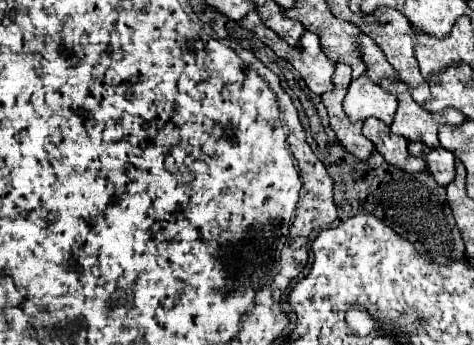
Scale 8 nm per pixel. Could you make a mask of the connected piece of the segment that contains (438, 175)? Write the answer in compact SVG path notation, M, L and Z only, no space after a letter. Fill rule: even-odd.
M418 142L408 144L408 152L410 156L422 158L430 170L430 174L434 176L434 180L440 186L448 186L454 178L456 178L456 158L452 152L444 150L444 148L426 148Z

